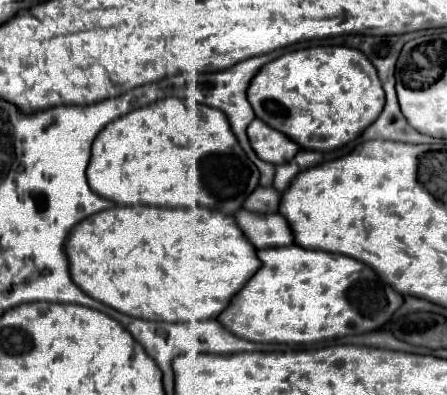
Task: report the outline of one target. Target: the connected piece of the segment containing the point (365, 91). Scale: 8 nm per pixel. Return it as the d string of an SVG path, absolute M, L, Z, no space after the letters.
M309 47L267 63L247 89L255 117L279 129L303 149L333 151L355 141L379 117L385 93L371 61L351 47Z

